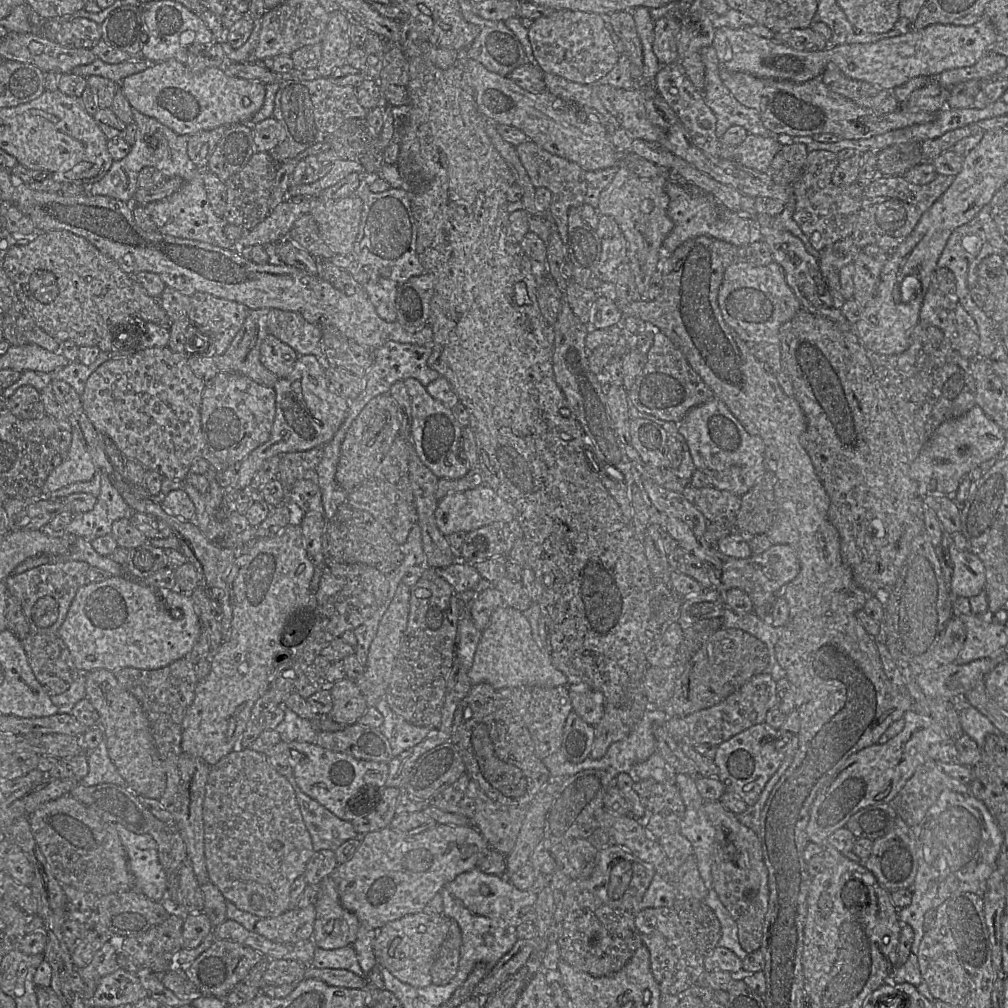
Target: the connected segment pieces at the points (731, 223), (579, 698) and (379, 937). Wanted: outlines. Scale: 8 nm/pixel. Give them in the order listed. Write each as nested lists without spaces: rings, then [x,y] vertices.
[[[677,179],[669,180],[666,192],[669,197],[668,215],[674,227],[663,242],[664,254],[672,254],[680,245],[698,236],[712,237],[739,248],[745,248],[750,242],[759,239],[755,237],[752,220],[728,210],[701,189]]]
[[[567,685],[572,708],[586,723],[596,726],[601,720],[605,707],[605,699],[601,692],[588,685]]]
[[[423,912],[408,914],[378,929],[374,939],[377,964],[386,968],[400,981],[423,988],[432,984],[431,968],[447,936],[450,920],[442,914]]]

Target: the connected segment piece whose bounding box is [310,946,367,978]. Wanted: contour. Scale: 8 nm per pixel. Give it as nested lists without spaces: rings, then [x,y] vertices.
[[[352,946],[332,950],[317,947],[310,965],[318,969],[345,969],[367,978]]]

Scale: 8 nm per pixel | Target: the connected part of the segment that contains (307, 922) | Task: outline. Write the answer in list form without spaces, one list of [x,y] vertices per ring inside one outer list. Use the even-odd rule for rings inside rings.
[[[314,905],[291,908],[271,918],[260,918],[254,931],[278,943],[312,941],[316,911]]]

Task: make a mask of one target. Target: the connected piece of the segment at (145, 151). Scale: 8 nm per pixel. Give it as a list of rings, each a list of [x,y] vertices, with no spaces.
[[[133,109],[134,123],[137,125],[135,142],[127,156],[114,161],[109,171],[99,181],[85,185],[86,194],[103,195],[127,203],[132,203],[138,187],[138,175],[145,166],[153,166],[167,177],[178,176],[184,180],[182,187],[170,196],[144,205],[147,213],[157,225],[157,231],[170,236],[206,242],[230,250],[238,250],[233,241],[224,234],[228,224],[224,215],[214,213],[207,197],[204,185],[204,170],[199,168],[189,157],[187,143],[189,135],[175,133],[157,119],[142,114]]]

